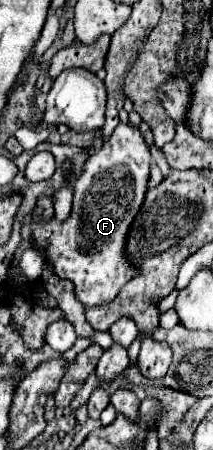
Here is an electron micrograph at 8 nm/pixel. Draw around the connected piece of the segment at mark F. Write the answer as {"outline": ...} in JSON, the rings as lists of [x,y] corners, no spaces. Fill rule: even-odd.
{"outline":[[[120,123],[110,141],[88,157],[84,175],[80,175],[74,185],[74,201],[68,221],[58,223],[52,219],[34,225],[36,247],[44,245],[46,259],[54,265],[54,271],[64,279],[74,281],[76,297],[82,305],[108,303],[116,297],[120,287],[136,275],[124,259],[124,239],[144,201],[150,161],[150,147],[146,145],[140,127]]]}

